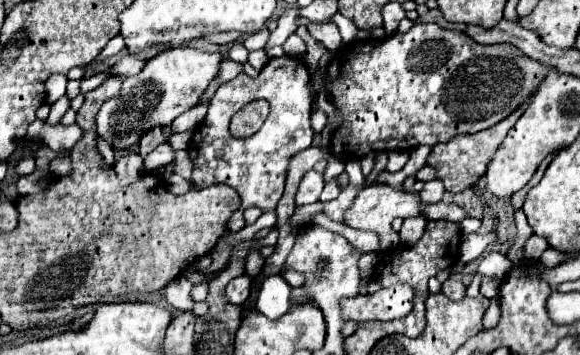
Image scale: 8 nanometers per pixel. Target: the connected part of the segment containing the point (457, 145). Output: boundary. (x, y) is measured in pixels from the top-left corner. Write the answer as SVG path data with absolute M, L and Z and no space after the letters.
M525 102L519 110L515 110L511 116L507 116L503 122L495 124L493 128L487 128L483 132L477 134L465 134L465 136L457 136L451 138L451 142L443 142L443 144L435 144L431 150L431 156L427 160L429 166L433 166L437 170L437 178L443 180L445 190L449 192L461 192L465 188L471 188L487 170L487 164L493 156L493 152L497 150L497 146L503 142L505 134L509 132L509 128L517 122L517 118L523 114L523 110L527 108L529 102Z

